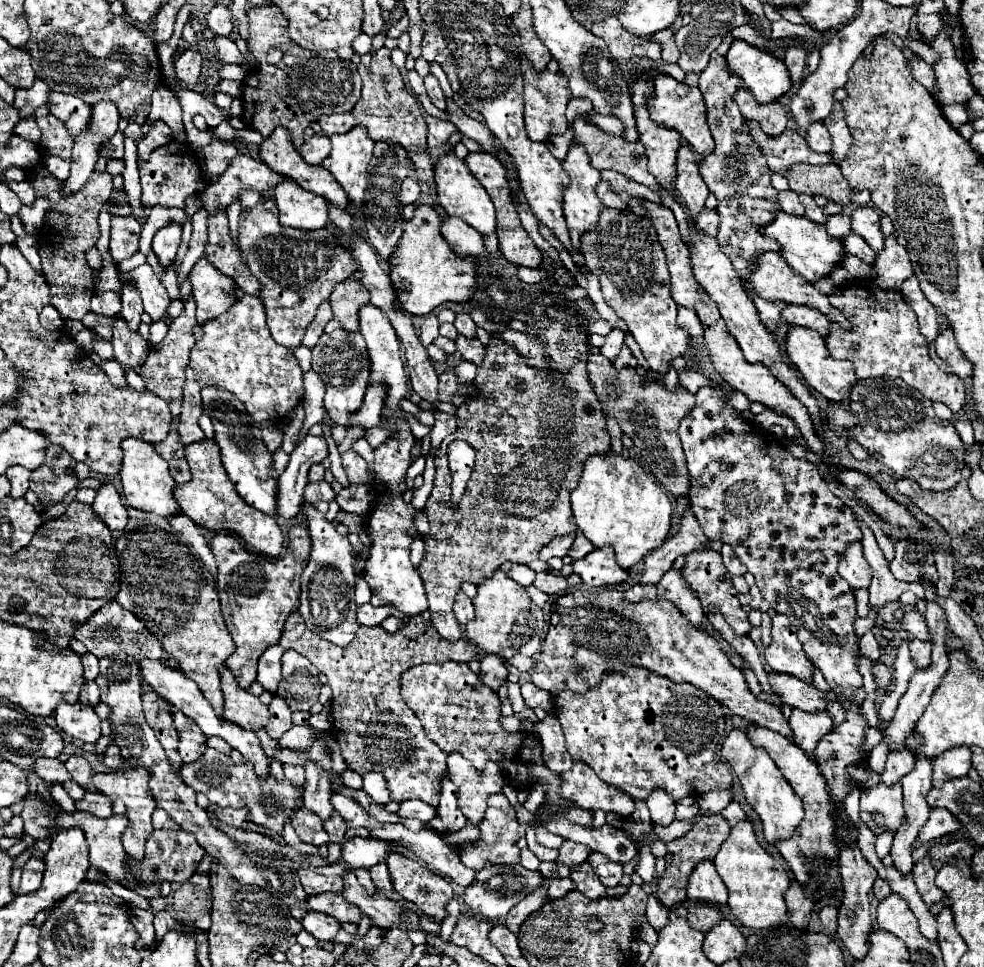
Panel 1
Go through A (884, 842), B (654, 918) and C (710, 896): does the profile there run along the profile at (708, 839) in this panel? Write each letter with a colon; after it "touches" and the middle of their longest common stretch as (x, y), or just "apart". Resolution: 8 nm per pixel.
A: apart
B: touches (661, 902)
C: touches (691, 874)

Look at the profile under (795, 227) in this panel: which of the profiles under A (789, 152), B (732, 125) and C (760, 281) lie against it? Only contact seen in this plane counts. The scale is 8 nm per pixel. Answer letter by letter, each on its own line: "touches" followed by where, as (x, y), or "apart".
A: apart
B: touches (769, 236)
C: touches (792, 269)

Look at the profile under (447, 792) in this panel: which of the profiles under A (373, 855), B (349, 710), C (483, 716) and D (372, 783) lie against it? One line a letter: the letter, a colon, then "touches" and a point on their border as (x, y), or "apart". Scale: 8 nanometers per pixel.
A: apart
B: touches (440, 791)
C: apart
D: apart

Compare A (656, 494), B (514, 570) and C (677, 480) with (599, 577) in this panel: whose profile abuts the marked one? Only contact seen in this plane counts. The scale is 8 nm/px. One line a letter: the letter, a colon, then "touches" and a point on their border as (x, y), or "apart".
A: touches (614, 556)
B: apart
C: apart

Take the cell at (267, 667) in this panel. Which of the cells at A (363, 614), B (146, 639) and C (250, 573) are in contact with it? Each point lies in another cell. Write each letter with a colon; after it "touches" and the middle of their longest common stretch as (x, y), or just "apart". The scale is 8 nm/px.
A: apart
B: apart
C: touches (260, 657)

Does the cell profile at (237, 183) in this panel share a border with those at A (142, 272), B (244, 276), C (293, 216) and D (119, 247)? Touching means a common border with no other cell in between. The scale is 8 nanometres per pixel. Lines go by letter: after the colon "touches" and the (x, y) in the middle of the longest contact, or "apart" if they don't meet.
A: apart
B: touches (216, 215)
C: touches (281, 182)
D: apart

